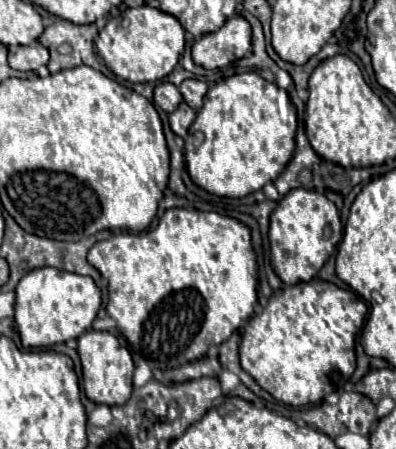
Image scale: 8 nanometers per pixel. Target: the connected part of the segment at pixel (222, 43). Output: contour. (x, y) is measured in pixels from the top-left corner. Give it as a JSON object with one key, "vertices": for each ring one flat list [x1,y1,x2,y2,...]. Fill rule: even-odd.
{"vertices":[[229,17,219,31,207,33,193,45,193,61,205,69,225,67,251,51,251,29,241,17]]}

